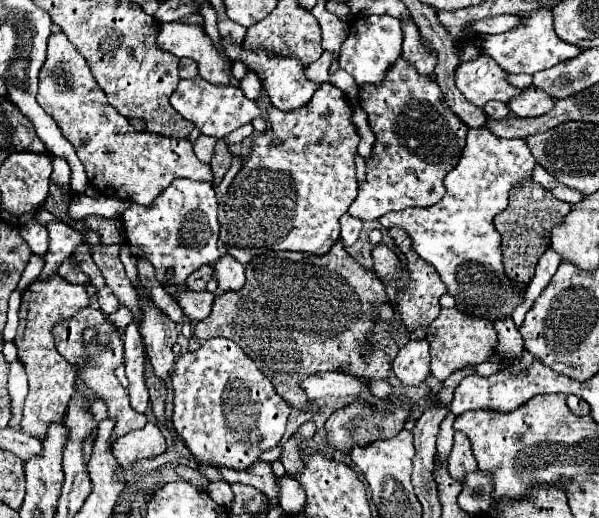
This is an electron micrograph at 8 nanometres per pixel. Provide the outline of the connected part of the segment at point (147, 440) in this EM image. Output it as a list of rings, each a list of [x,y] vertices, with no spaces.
[[[148,422],[140,430],[132,430],[114,442],[114,456],[120,466],[128,466],[140,458],[156,458],[166,450],[166,440],[160,428]]]

